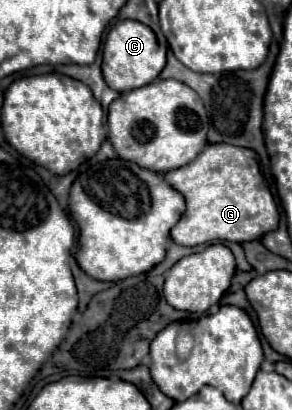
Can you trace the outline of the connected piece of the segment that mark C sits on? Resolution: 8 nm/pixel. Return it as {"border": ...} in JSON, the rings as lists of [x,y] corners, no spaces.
{"border":[[[120,20],[106,34],[101,70],[106,84],[112,90],[128,92],[128,90],[136,90],[138,86],[146,86],[152,80],[156,80],[166,65],[166,56],[167,47],[158,43],[152,28],[148,28],[146,24],[138,20]]]}

